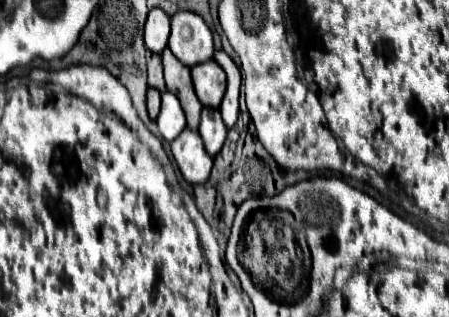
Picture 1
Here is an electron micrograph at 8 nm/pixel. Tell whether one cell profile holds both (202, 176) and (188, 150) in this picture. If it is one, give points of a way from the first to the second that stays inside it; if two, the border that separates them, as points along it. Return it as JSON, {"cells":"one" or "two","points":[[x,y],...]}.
{"cells":"one","points":[[198,162]]}

